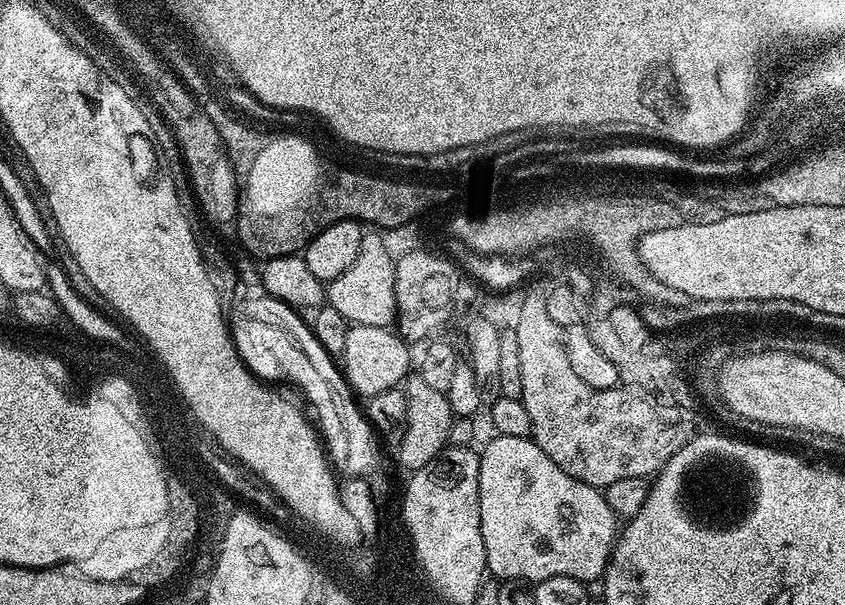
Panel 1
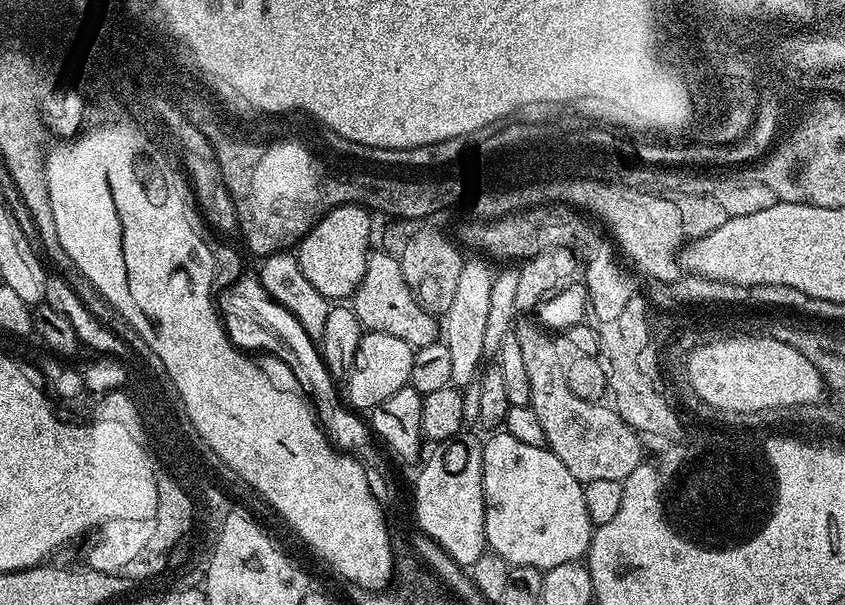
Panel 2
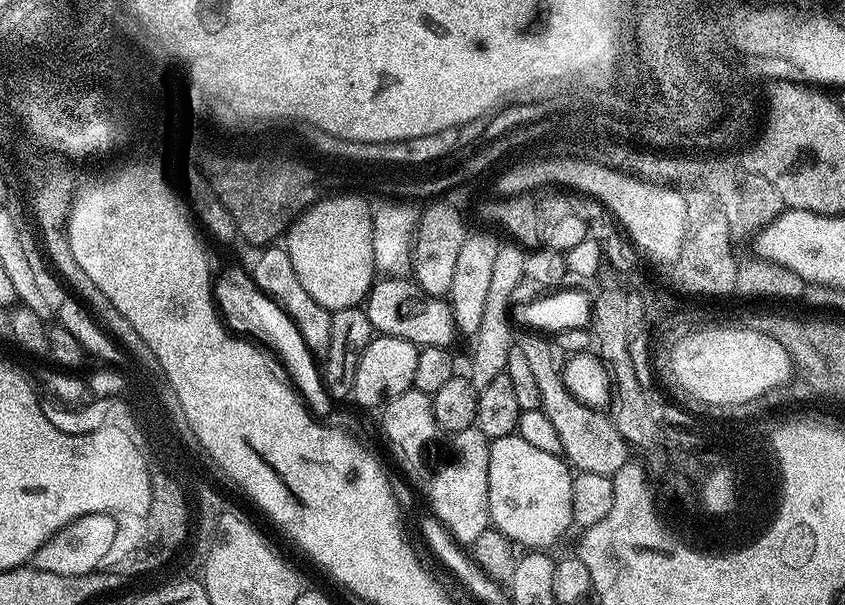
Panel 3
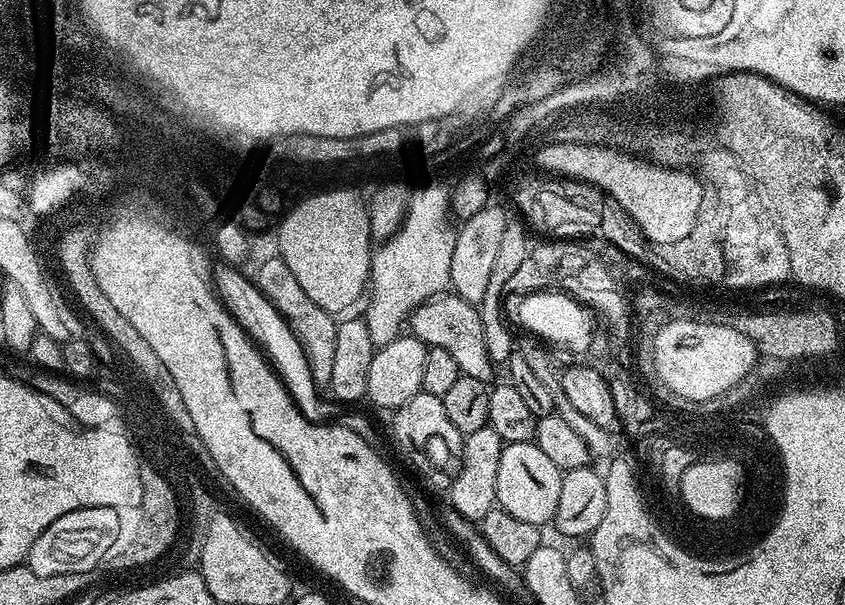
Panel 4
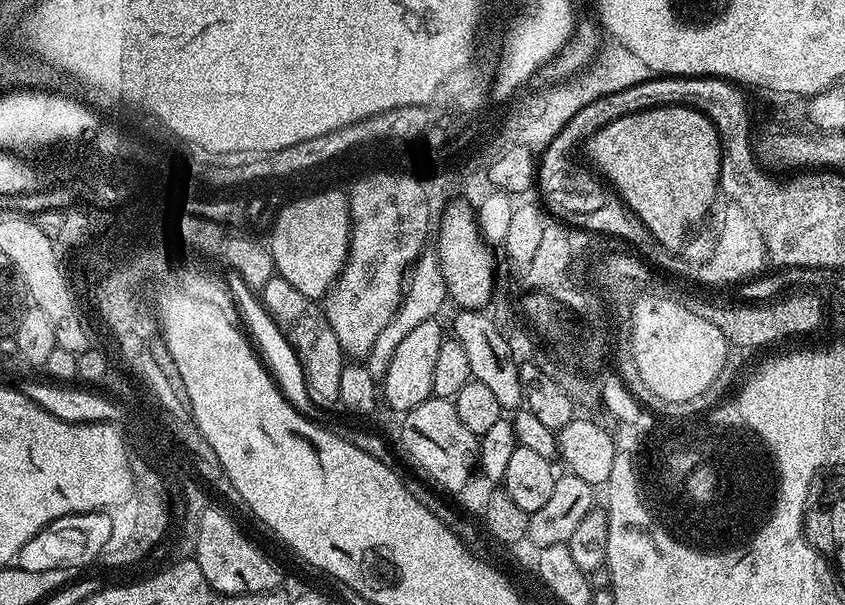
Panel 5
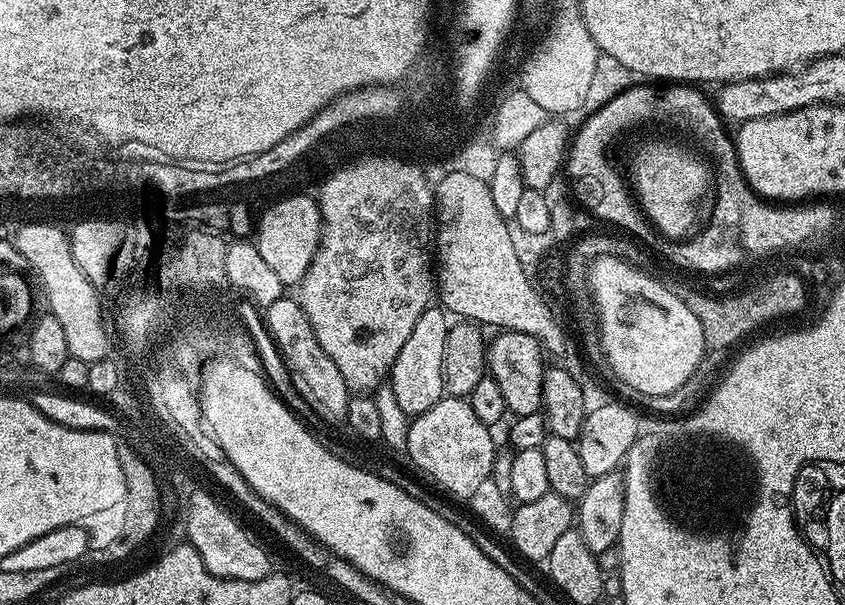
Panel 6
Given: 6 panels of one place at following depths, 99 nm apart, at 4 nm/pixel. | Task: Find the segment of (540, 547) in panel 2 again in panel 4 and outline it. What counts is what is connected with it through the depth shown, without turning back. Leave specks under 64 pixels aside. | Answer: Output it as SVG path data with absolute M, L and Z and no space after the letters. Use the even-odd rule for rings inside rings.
M534 442L526 444L505 444L502 458L498 458L498 486L496 502L506 514L514 514L514 518L522 522L530 522L537 526L551 521L558 510L558 497L562 490L564 473Z

